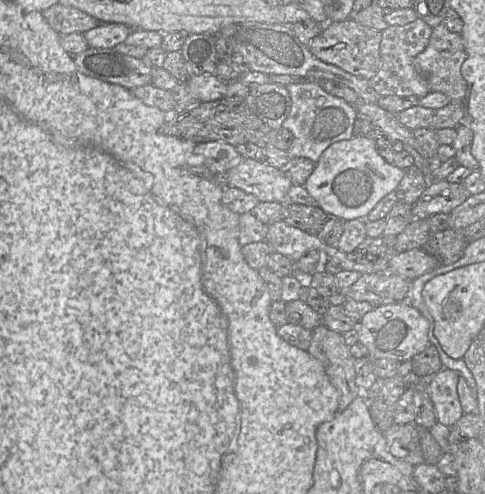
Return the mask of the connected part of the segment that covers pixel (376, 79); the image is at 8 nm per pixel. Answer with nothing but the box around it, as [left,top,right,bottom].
[369,18,432,98]

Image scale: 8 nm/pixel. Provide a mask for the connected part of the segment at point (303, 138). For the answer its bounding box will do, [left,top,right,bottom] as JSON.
[282,82,356,163]

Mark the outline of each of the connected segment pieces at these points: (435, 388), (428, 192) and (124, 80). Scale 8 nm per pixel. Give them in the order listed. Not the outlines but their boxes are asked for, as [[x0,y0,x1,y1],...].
[[428,368,463,428],[412,181,469,219],[72,47,152,90]]

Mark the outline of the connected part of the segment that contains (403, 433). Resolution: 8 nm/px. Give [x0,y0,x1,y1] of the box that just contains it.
[383,423,424,467]

